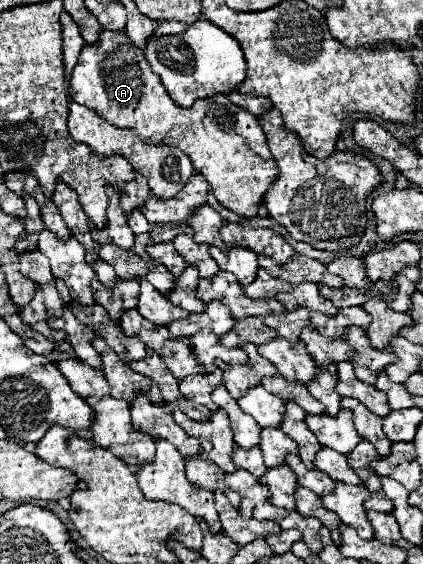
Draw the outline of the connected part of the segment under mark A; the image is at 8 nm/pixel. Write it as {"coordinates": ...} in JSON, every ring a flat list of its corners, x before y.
{"coordinates":[[100,31,100,39,84,45,70,77,70,95,90,107,116,127,134,129,142,141,168,143,182,149,198,173,210,183,214,197,230,211,254,217,268,185,276,179,276,163,266,145,258,119,234,105,224,93,194,101,192,107,178,107,152,73,142,49,128,41,124,31]]}

